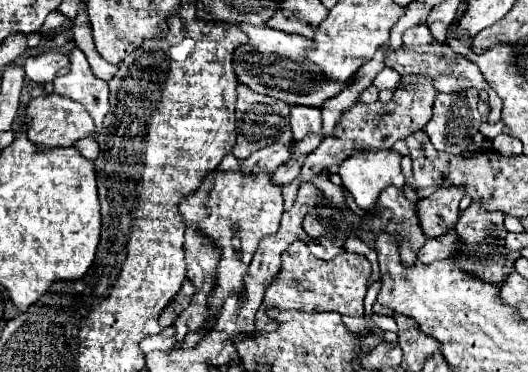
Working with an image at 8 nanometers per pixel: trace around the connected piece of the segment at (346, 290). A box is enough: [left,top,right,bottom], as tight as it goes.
[255,240,371,332]

